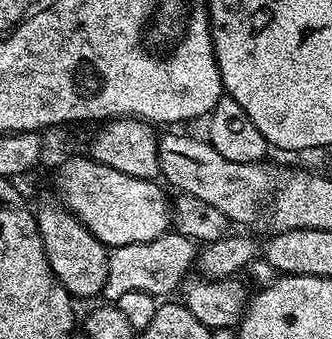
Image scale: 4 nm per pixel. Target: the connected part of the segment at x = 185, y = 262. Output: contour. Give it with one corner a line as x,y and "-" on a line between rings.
174,231
165,232
149,243
114,246
107,258
107,278
102,296
111,303
118,303
121,295
129,291
145,291
157,299
166,298
170,289
178,290
184,284
196,261
196,242

